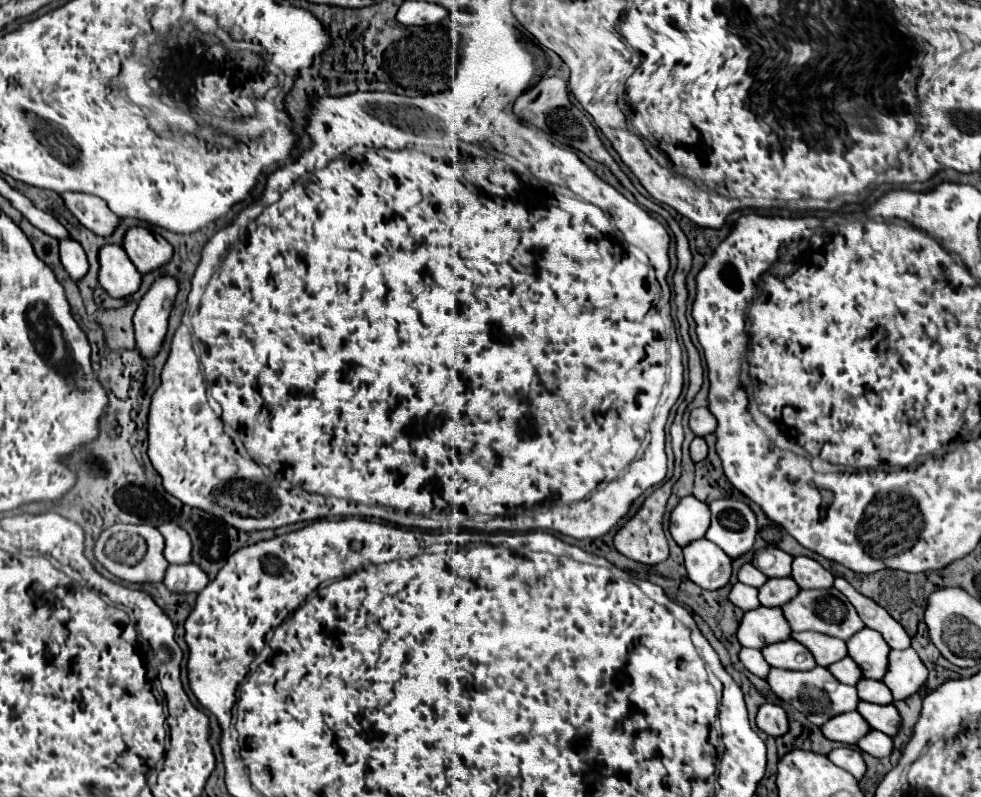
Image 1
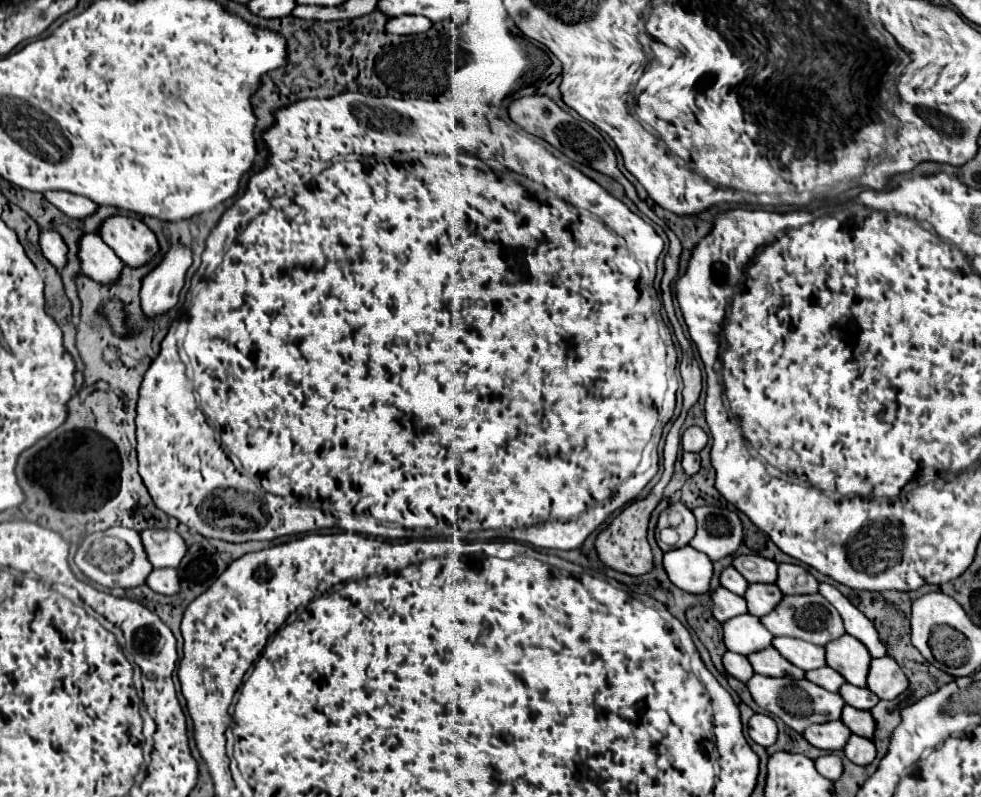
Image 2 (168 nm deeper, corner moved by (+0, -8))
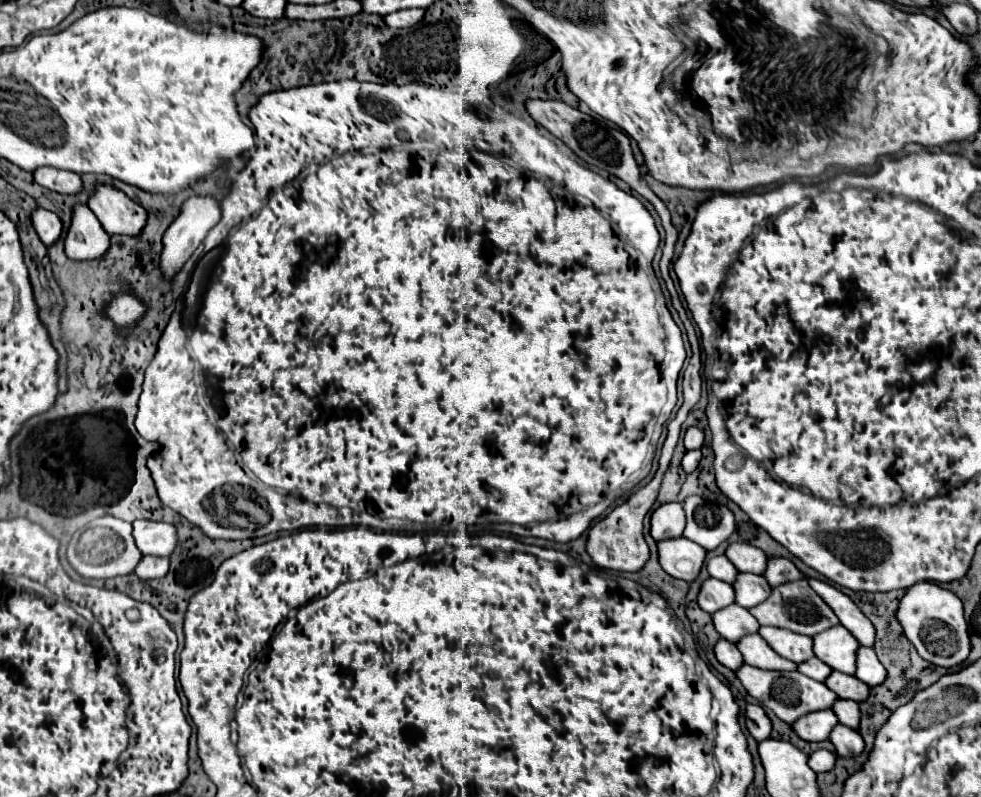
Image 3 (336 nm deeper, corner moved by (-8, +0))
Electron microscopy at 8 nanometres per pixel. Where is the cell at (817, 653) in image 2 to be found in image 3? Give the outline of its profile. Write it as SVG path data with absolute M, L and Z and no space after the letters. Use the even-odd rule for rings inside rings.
M761 626L759 636L783 658L793 660L793 662L803 662L811 658L811 638L793 634L783 628L773 628L773 626Z

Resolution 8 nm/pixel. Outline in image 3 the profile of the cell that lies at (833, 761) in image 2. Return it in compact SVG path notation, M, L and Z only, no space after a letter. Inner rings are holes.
M817 750L817 752L813 752L813 754L809 754L809 768L813 770L813 772L827 772L829 768L833 768L833 764L835 764L835 754L833 752L829 752L829 750Z

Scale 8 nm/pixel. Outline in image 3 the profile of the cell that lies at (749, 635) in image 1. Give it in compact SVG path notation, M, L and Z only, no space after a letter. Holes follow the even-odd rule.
M729 604L721 608L721 612L715 612L713 624L715 624L715 630L721 634L721 638L729 642L737 642L741 636L755 634L759 628L757 620L753 620L749 610L737 604Z

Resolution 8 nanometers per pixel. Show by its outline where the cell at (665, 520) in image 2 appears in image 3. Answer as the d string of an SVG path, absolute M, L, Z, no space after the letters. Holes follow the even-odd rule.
M661 504L651 514L651 536L655 540L663 538L677 538L683 534L685 528L685 512L681 512L681 504Z

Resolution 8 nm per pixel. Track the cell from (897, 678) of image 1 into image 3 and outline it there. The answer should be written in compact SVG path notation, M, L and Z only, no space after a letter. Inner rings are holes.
M863 646L857 648L855 660L857 660L855 678L859 678L869 686L879 686L885 680L885 668L881 668L881 662L877 660L873 648L863 648Z

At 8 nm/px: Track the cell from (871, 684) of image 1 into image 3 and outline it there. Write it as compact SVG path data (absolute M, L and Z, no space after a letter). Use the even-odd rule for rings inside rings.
M831 672L829 678L825 680L825 686L831 688L839 698L847 698L847 700L855 700L855 702L861 702L869 696L867 684L861 684L855 676L841 674L841 672Z

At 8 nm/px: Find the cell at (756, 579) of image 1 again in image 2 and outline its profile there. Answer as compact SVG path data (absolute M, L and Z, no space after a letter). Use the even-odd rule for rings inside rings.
M729 566L729 568L725 568L721 572L721 586L725 586L727 590L743 596L745 590L747 590L747 586L749 586L749 582L733 566Z

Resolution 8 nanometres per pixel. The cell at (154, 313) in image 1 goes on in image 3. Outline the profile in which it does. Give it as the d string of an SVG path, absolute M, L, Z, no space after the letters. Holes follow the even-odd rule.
M191 196L189 200L183 202L179 216L169 226L169 230L165 232L165 238L163 238L165 248L163 248L163 256L161 256L161 270L165 272L167 278L173 278L181 270L181 266L195 252L195 248L205 240L207 232L219 222L219 218L221 218L221 208L213 196Z

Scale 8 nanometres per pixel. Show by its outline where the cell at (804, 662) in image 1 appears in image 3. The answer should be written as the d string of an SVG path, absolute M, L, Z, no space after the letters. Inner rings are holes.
M749 634L743 636L737 642L737 648L745 660L745 664L761 668L761 670L795 670L797 664L793 664L791 660L785 660L781 656L777 656L769 644L765 644L765 640L761 640L761 636L757 634Z

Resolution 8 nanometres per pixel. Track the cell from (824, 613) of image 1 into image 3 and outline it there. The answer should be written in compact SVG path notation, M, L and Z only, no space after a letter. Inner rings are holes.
M795 580L795 582L787 582L787 584L779 584L771 590L769 598L753 608L749 608L749 612L757 618L757 622L761 626L777 626L777 628L787 628L791 632L797 634L805 634L805 636L815 636L831 626L837 626L839 620L837 616L833 616L833 612L829 610L827 604L823 604L823 600L809 588L807 580Z

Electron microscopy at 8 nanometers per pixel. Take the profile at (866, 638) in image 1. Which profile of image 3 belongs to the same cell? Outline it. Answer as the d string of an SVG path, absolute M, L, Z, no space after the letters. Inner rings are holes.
M833 626L819 636L813 636L813 654L831 670L839 670L843 674L855 672L853 652L857 652L857 648L857 640L841 626Z

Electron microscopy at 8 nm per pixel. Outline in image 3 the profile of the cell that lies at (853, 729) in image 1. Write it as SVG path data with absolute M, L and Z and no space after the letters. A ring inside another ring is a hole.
M821 710L821 712L811 712L807 716L801 716L791 724L793 732L807 742L821 742L829 738L829 728L837 726L837 718L833 716L831 710Z

